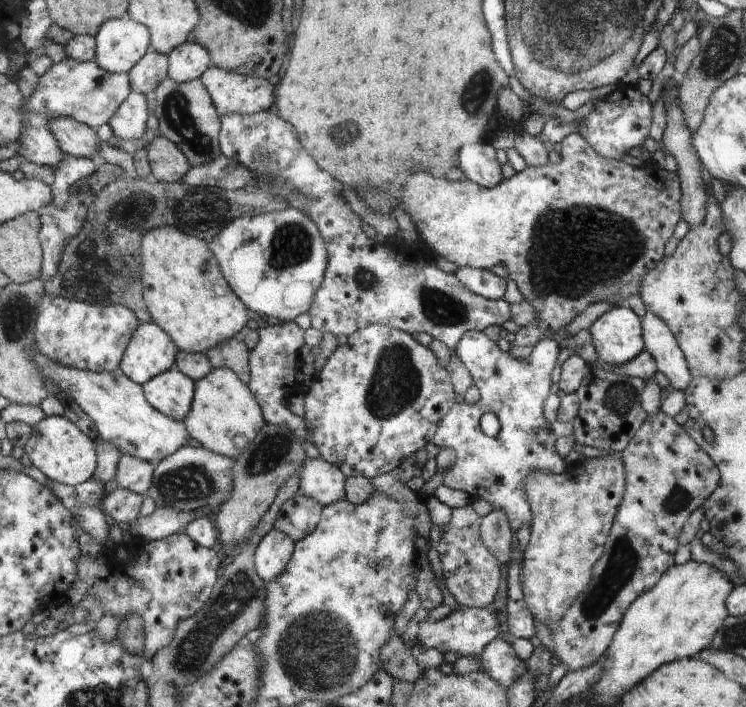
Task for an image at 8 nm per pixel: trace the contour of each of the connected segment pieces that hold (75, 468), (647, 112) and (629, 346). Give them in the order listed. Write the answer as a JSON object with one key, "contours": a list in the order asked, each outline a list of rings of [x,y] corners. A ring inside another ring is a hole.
{"contours":[[[[47,416],[34,425],[34,434],[25,449],[27,455],[52,481],[78,486],[96,476],[99,469],[99,453],[96,439],[81,424],[66,416]]],[[[634,81],[620,84],[603,99],[597,99],[594,103],[593,110],[588,113],[577,133],[587,139],[597,152],[604,158],[620,161],[634,146],[642,147],[648,130],[651,130],[650,124],[653,124],[653,110],[650,110],[650,100],[642,96]]],[[[624,303],[611,308],[597,318],[589,330],[597,356],[608,364],[624,364],[638,357],[645,349],[644,342],[642,342],[643,326],[640,326],[640,318],[630,308],[624,308]]]]}

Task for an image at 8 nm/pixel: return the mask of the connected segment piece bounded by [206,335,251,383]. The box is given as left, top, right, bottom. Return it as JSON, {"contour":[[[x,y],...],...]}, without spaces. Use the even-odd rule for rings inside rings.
{"contour":[[[236,335],[213,346],[206,353],[214,369],[230,368],[247,383],[248,380],[251,380],[251,372],[248,372],[248,349],[247,343]]]}

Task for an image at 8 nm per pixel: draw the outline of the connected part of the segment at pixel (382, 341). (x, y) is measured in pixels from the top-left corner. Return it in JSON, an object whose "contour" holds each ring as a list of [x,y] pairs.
{"contour":[[[373,324],[355,331],[354,334],[348,337],[345,344],[338,346],[336,350],[334,350],[324,368],[320,371],[320,378],[314,380],[312,388],[305,394],[305,425],[307,426],[307,430],[312,433],[312,442],[316,445],[320,458],[337,466],[345,477],[365,476],[366,478],[372,479],[375,476],[384,474],[384,472],[390,473],[394,468],[398,468],[398,464],[402,462],[403,458],[410,456],[410,454],[414,455],[416,450],[424,448],[428,442],[433,442],[439,425],[442,423],[444,416],[453,408],[454,400],[456,400],[456,394],[454,394],[454,390],[452,390],[454,383],[450,382],[451,374],[445,366],[442,366],[438,362],[433,350],[422,346],[422,344],[418,344],[418,342],[410,336],[410,333],[402,332],[402,330],[395,329],[391,326]]]}

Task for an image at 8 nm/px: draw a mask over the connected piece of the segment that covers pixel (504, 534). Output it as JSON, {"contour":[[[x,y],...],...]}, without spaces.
{"contour":[[[494,509],[482,520],[480,536],[484,546],[494,553],[494,556],[507,564],[512,542],[512,530],[505,510]]]}

